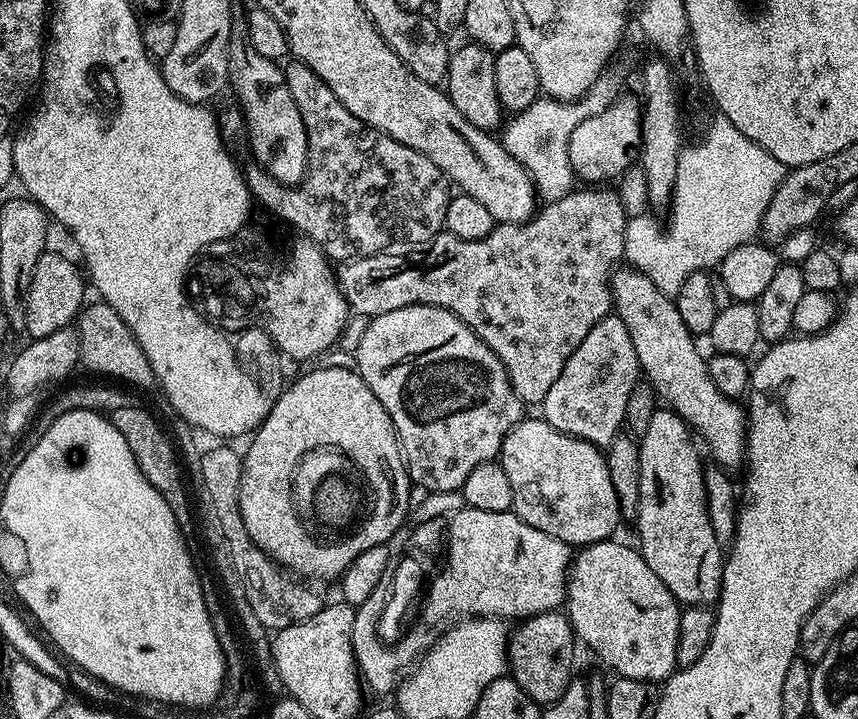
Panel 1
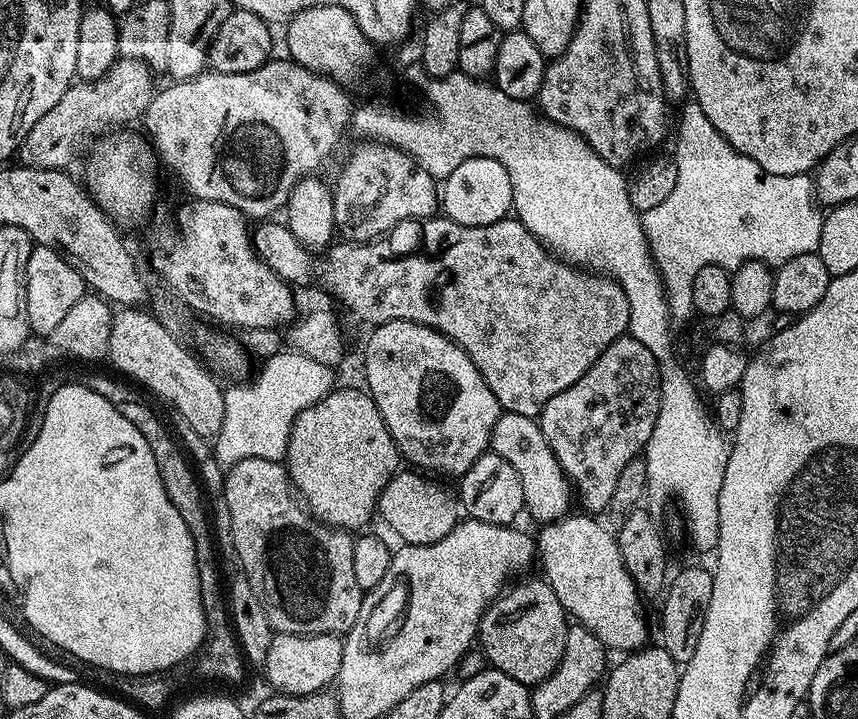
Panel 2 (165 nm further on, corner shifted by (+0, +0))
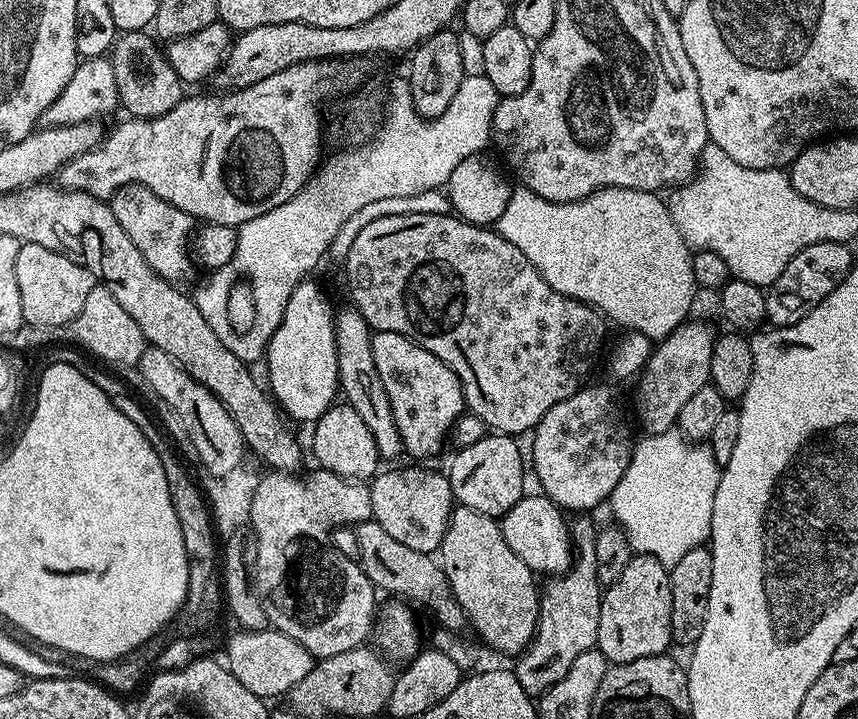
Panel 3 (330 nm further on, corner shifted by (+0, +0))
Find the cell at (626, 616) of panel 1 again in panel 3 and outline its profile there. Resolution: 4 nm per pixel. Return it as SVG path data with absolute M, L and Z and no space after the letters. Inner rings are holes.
M526 494L499 521L506 546L526 562L533 574L563 574L572 567L574 545L569 521L564 521L565 513L553 500L543 494Z

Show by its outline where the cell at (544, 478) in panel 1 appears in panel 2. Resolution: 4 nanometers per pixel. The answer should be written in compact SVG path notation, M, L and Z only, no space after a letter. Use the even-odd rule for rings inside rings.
M501 411L492 431L490 448L502 458L506 458L510 466L514 466L518 482L522 482L522 498L527 515L540 520L541 525L563 520L569 515L571 508L568 507L574 504L574 489L568 483L568 476L550 450L546 438L540 433L539 423L533 417Z

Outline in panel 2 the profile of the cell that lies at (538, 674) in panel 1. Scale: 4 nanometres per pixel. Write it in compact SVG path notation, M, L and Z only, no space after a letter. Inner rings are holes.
M528 578L517 579L516 588L515 584L509 587L488 605L480 619L478 644L484 647L482 655L491 667L510 674L518 682L535 686L558 666L562 650L566 648L570 617L547 580L524 579Z

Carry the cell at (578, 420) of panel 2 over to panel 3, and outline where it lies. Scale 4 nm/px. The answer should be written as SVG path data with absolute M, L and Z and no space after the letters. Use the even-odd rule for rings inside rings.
M591 384L581 386L558 406L550 406L530 436L530 468L536 471L539 491L572 514L587 513L587 508L596 508L611 497L630 466L634 447L619 394L608 384Z

